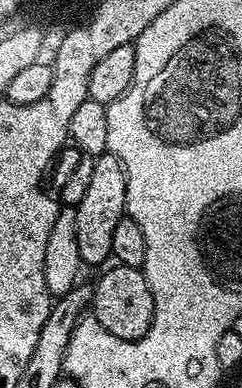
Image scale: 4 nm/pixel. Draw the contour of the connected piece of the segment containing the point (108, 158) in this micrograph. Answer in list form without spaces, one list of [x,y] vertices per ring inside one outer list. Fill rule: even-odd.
[[[108,152],[96,155],[91,168],[91,180],[83,200],[75,207],[75,236],[79,244],[79,256],[86,267],[104,267],[110,261],[113,249],[111,240],[115,237],[115,227],[119,220],[126,217],[127,180],[123,172],[123,164],[114,154]],[[105,262],[105,263],[104,263]]]

